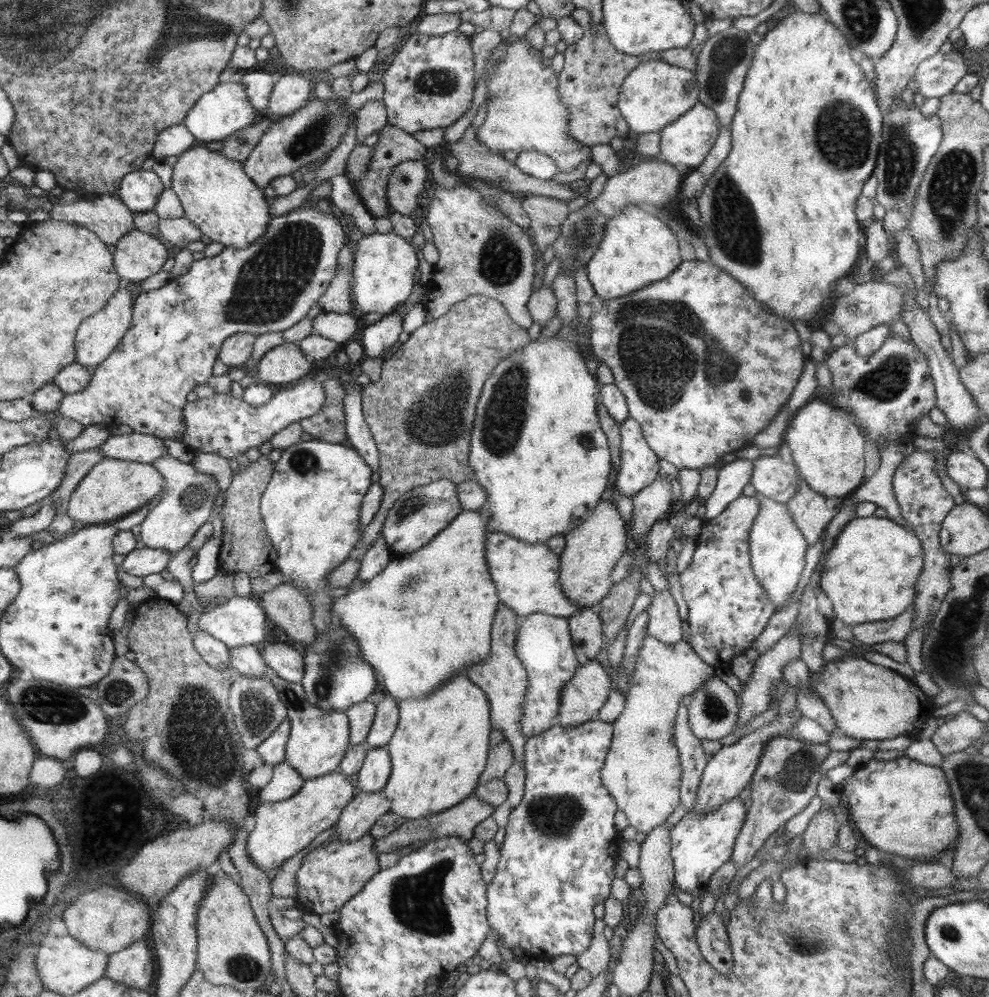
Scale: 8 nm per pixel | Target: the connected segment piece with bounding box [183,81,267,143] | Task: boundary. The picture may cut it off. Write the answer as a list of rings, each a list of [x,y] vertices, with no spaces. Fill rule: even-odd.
[[[228,81],[218,83],[210,92],[205,92],[198,98],[193,108],[186,114],[183,126],[197,139],[198,143],[222,141],[234,132],[256,124],[256,117],[266,116],[267,113],[258,113],[250,105],[245,88],[241,83]]]

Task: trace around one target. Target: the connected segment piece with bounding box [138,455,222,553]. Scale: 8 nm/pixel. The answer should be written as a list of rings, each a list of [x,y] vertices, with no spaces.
[[[164,455],[151,463],[164,477],[166,493],[140,523],[141,531],[138,539],[142,540],[146,547],[163,548],[175,553],[186,548],[198,529],[206,521],[211,520],[215,498],[222,494],[222,491],[218,489],[212,474],[200,473],[194,469],[194,461],[184,463]]]

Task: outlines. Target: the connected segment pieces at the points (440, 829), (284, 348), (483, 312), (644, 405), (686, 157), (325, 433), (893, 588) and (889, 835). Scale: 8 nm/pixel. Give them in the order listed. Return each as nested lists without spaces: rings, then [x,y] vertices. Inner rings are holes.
[[[471,794],[471,796],[463,800],[460,804],[457,804],[448,810],[443,810],[438,814],[432,814],[431,816],[425,816],[424,818],[408,820],[389,835],[378,837],[373,844],[373,851],[378,855],[382,854],[382,852],[396,853],[399,849],[404,848],[404,846],[408,846],[411,842],[415,842],[415,840],[427,841],[433,837],[442,837],[446,834],[450,836],[464,837],[469,840],[473,836],[474,827],[485,818],[491,817],[495,809],[496,806],[493,804],[488,804]]]
[[[282,343],[268,350],[257,364],[259,378],[264,384],[300,382],[310,372],[311,360],[295,343]]]
[[[470,295],[458,301],[444,316],[432,322],[426,321],[413,333],[409,333],[408,340],[394,350],[391,357],[384,359],[380,380],[370,383],[362,391],[363,417],[377,444],[378,483],[383,490],[378,512],[361,533],[359,542],[363,542],[366,548],[381,536],[388,511],[406,492],[443,478],[449,478],[456,485],[474,478],[469,465],[470,439],[482,384],[499,362],[530,341],[527,329],[520,328],[509,317],[501,302],[487,296]]]
[[[698,259],[681,261],[678,268],[664,280],[650,283],[636,292],[631,292],[628,296],[604,300],[602,309],[591,316],[588,324],[591,350],[595,358],[608,365],[613,372],[614,383],[626,399],[629,417],[641,426],[644,440],[656,456],[662,460],[668,460],[678,469],[700,470],[720,462],[725,454],[734,453],[749,446],[753,438],[771,422],[780,409],[784,408],[801,377],[804,360],[806,360],[806,355],[801,349],[803,342],[800,342],[801,338],[798,338],[794,326],[788,320],[774,316],[772,311],[753,298],[751,292],[746,290],[742,283],[732,278],[727,272],[721,271],[714,263],[698,261]]]
[[[700,102],[694,104],[689,112],[680,116],[673,124],[668,124],[659,133],[661,136],[659,159],[682,169],[692,170],[698,167],[704,162],[706,155],[719,136],[720,127],[718,123],[718,116],[714,113],[713,108],[707,108],[706,105]]]
[[[327,379],[324,391],[326,400],[323,407],[316,414],[299,421],[301,429],[318,441],[343,445],[347,439],[344,385]]]
[[[854,517],[843,527],[834,546],[827,552],[820,573],[820,588],[830,599],[835,619],[846,626],[890,620],[904,613],[914,604],[916,582],[924,568],[920,539],[906,526],[888,517]]]
[[[906,756],[889,761],[870,759],[866,764],[855,768],[853,774],[840,786],[839,798],[842,804],[840,810],[847,808],[850,825],[856,826],[870,845],[907,859],[918,858],[922,864],[939,862],[935,859],[936,854],[946,852],[959,835],[945,772],[941,767],[922,764]]]

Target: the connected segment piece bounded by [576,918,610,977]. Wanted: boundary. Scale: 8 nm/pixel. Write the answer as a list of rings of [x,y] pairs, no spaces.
[[[595,919],[590,946],[576,956],[579,968],[588,970],[593,977],[607,970],[608,962],[610,962],[609,940],[606,940],[603,935],[604,927],[603,919]]]

